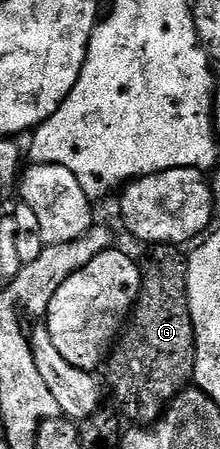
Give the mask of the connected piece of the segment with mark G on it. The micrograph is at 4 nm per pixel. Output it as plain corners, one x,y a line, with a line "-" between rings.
156,250
145,263
141,290
118,343
106,360
108,384
136,426
151,426
194,380
196,331
188,305
188,269
183,251

